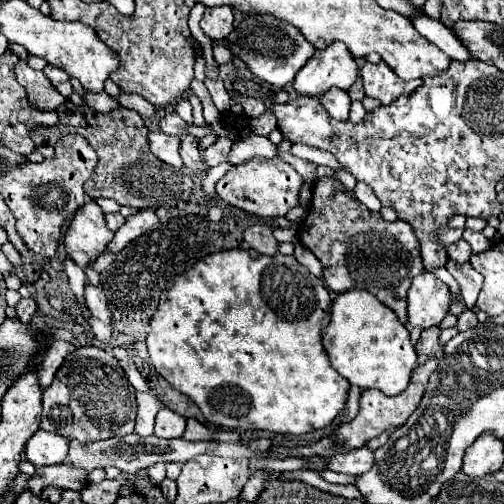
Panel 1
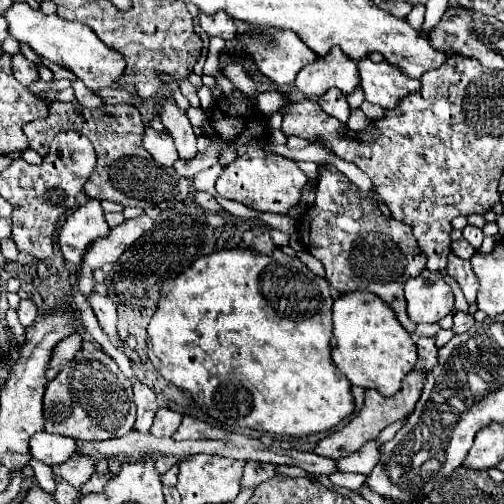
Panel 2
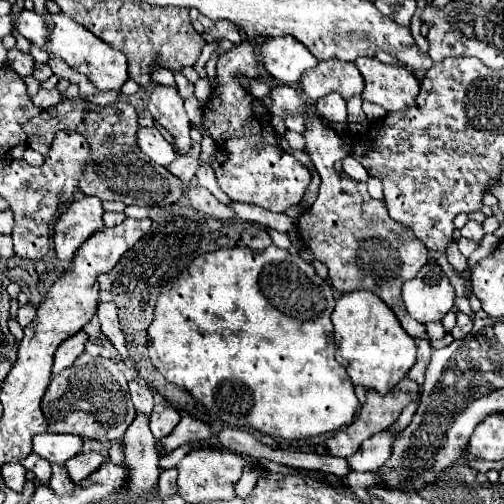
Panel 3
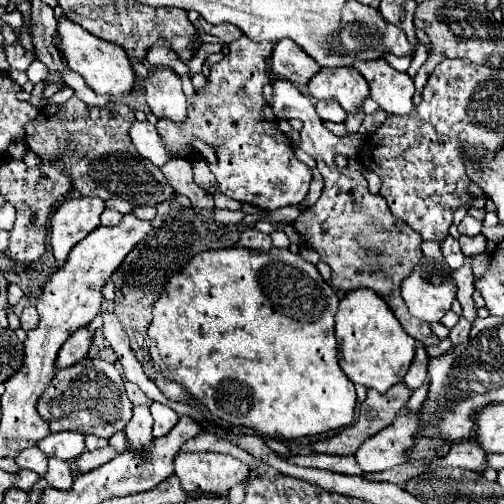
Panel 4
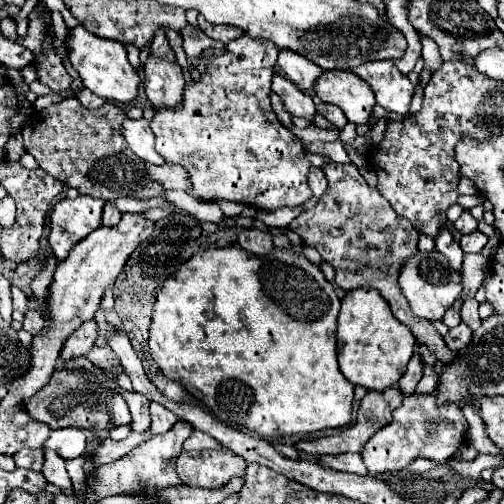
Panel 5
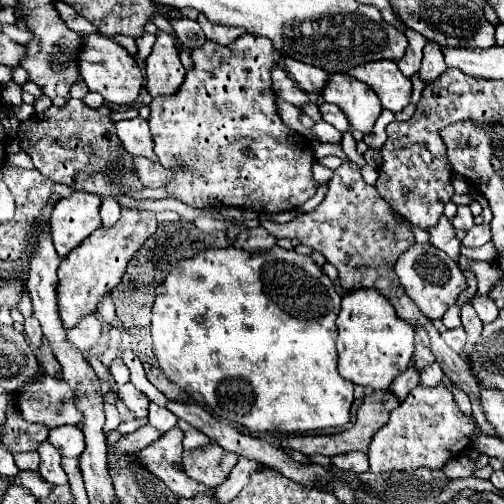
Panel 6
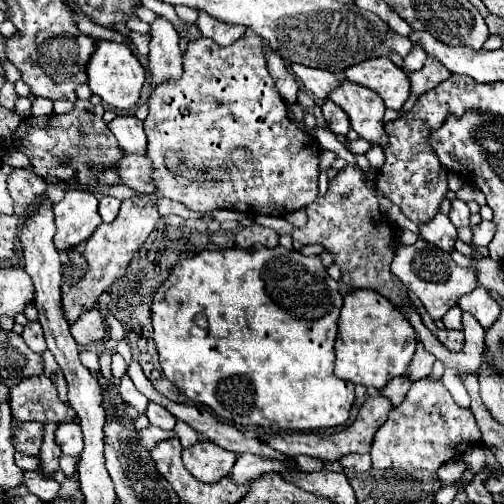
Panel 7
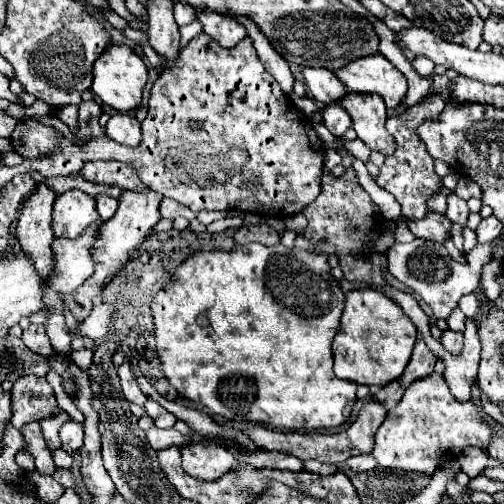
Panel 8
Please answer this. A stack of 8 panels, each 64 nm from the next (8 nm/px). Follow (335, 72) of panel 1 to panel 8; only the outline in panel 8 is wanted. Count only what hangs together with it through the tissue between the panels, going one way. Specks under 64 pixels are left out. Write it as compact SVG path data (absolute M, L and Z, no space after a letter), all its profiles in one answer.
M348 92L338 104L350 114L352 128L370 150L378 150L384 156L394 152L394 140L384 128L386 106L380 96Z

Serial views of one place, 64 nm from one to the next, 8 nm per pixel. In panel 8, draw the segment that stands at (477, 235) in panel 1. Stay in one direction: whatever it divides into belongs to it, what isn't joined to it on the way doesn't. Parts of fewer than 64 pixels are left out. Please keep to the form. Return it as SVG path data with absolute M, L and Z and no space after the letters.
M450 194L450 196L448 196L448 210L446 210L446 216L448 216L452 222L456 222L456 224L466 226L468 214L470 214L470 210L468 210L466 202L464 202L462 198L458 198L456 194Z

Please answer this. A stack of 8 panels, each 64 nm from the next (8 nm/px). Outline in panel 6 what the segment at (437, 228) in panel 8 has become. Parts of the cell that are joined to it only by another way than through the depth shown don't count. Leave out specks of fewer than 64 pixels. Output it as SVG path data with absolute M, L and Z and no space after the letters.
M442 216L442 218L440 218L440 224L438 224L436 228L432 228L432 230L428 230L428 232L430 232L430 242L432 242L436 248L444 250L444 252L458 264L458 260L460 260L460 240L456 238L454 228L452 228L452 224L446 220L446 216Z

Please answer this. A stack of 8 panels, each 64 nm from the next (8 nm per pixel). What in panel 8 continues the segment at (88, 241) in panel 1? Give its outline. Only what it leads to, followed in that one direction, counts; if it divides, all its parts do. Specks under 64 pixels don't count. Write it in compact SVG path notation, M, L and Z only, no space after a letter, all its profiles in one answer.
M68 190L54 202L54 236L56 238L78 238L84 230L100 220L96 200L82 190Z

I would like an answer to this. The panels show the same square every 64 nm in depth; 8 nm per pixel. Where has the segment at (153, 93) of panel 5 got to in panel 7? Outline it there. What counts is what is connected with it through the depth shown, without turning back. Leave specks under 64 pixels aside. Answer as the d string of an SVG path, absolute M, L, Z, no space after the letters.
M158 16L150 30L150 54L148 54L148 70L152 74L152 88L162 82L178 80L184 72L182 68L182 52L178 48L178 34L172 24Z

